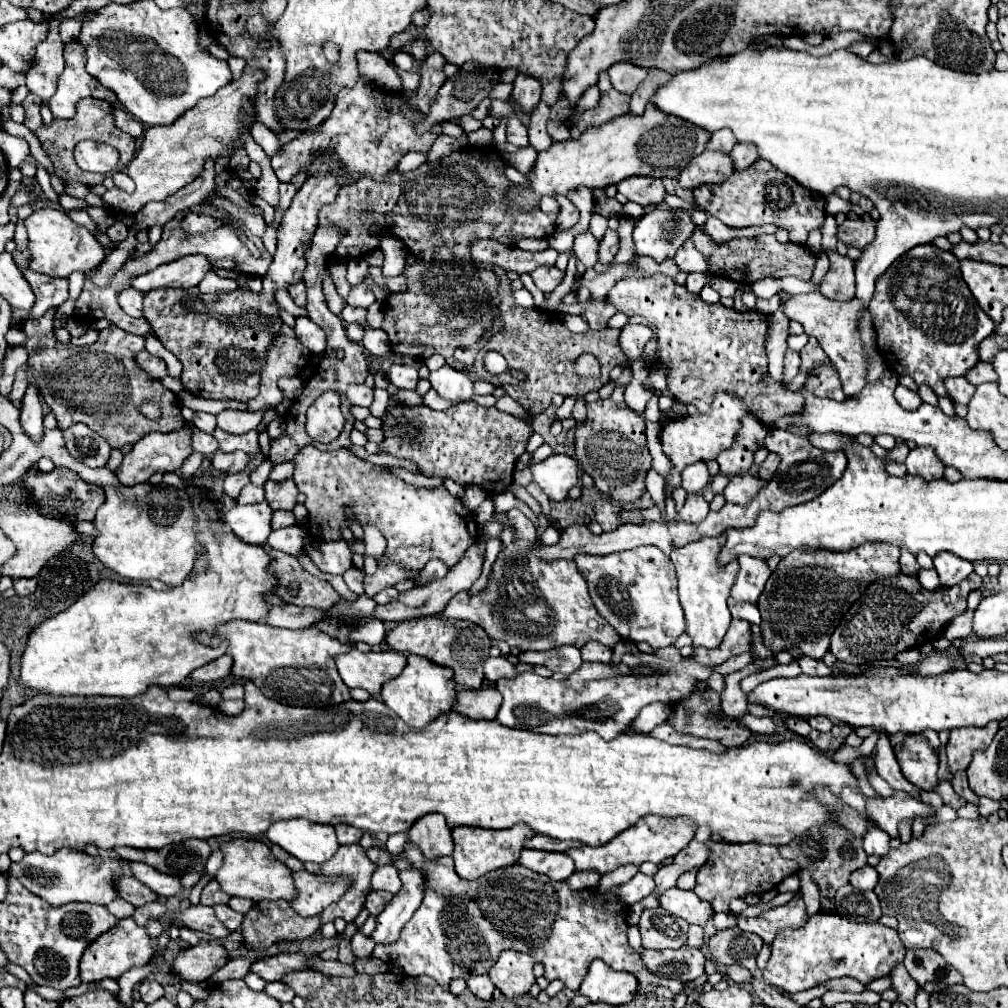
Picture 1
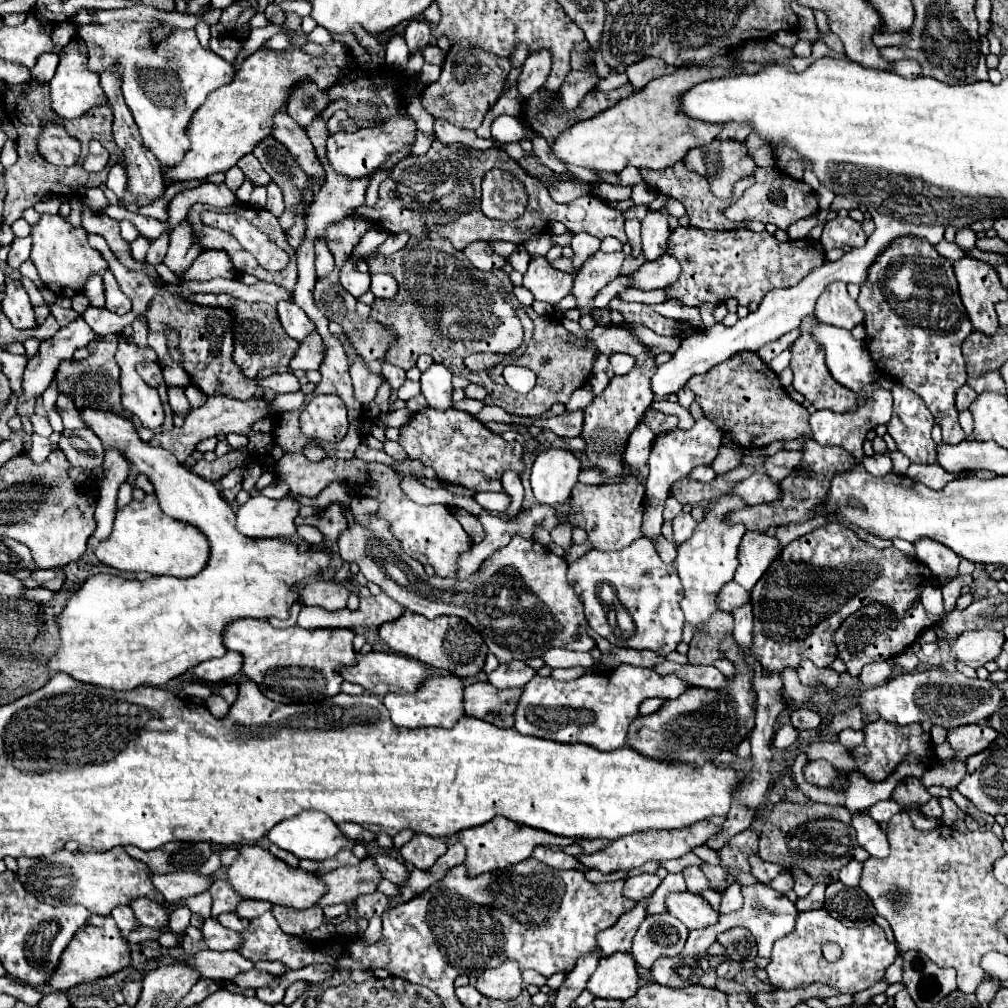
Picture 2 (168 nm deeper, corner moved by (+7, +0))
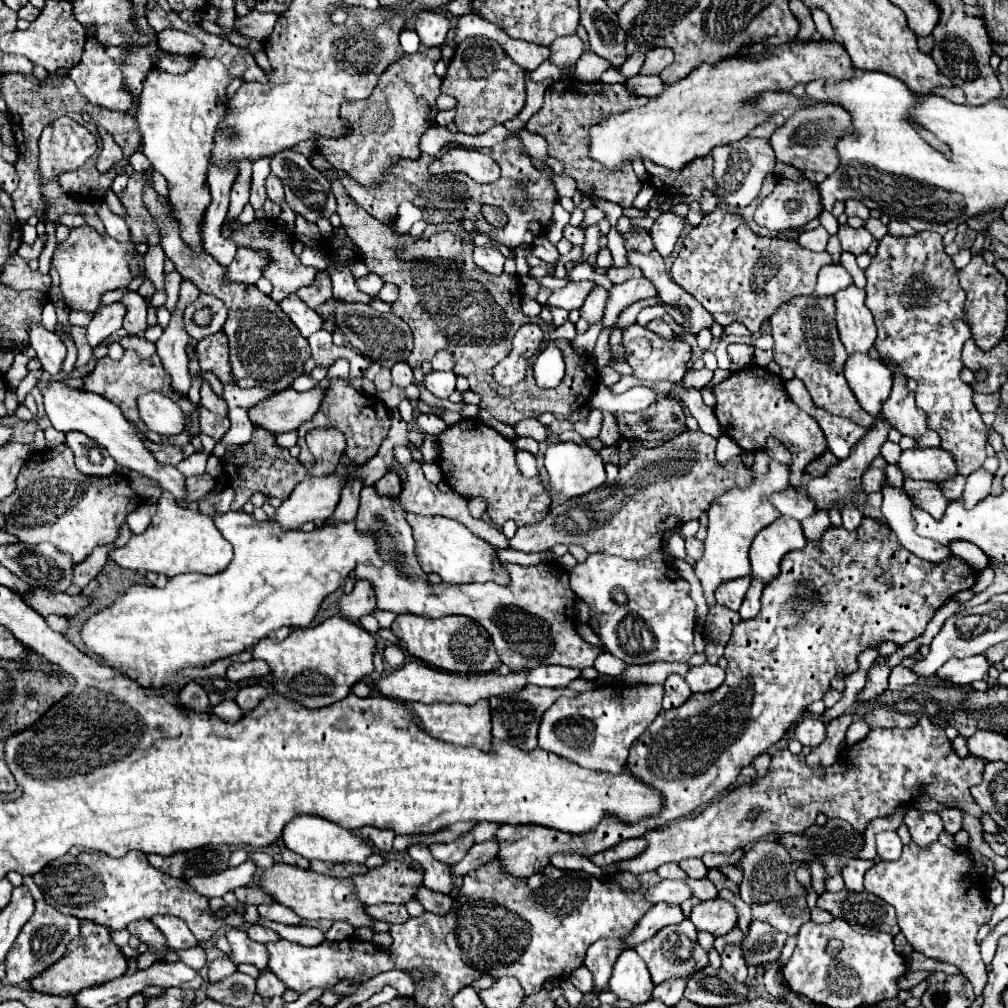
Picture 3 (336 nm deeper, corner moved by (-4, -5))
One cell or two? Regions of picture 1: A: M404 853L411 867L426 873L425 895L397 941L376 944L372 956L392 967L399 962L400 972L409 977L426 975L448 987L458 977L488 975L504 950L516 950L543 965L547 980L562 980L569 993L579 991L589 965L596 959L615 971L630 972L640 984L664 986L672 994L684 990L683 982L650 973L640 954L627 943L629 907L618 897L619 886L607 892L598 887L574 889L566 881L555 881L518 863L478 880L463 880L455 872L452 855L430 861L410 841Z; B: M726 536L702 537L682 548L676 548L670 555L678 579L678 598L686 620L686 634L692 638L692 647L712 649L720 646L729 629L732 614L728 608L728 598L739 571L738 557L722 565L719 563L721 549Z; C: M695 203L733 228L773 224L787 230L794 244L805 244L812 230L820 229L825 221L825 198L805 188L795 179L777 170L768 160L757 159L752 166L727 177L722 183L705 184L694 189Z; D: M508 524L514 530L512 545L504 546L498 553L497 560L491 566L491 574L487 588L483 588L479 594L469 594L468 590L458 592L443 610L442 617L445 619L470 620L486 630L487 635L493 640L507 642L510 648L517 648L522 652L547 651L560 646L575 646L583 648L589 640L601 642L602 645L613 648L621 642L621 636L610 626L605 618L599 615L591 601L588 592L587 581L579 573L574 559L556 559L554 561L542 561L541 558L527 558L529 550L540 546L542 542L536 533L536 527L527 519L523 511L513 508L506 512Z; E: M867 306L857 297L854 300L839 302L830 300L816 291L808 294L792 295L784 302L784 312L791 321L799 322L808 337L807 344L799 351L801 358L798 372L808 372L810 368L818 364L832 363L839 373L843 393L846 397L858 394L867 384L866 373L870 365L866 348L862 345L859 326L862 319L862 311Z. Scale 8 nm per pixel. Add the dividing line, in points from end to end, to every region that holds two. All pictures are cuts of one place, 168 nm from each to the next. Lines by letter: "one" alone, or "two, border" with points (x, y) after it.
A: one
B: one
C: one
D: one
E: two, border (808, 337), (813, 336), (815, 338), (830, 362)

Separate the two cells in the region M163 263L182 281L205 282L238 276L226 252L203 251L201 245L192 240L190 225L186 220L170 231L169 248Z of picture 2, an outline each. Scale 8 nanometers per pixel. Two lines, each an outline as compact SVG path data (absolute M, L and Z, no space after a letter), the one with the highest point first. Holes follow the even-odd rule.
M185 220L170 231L169 248L163 263L171 272L181 277L182 271L191 266L192 261L202 252L201 245L192 240L190 225Z
M222 250L203 251L191 266L182 271L182 281L205 282L212 279L234 279L238 273L228 254Z

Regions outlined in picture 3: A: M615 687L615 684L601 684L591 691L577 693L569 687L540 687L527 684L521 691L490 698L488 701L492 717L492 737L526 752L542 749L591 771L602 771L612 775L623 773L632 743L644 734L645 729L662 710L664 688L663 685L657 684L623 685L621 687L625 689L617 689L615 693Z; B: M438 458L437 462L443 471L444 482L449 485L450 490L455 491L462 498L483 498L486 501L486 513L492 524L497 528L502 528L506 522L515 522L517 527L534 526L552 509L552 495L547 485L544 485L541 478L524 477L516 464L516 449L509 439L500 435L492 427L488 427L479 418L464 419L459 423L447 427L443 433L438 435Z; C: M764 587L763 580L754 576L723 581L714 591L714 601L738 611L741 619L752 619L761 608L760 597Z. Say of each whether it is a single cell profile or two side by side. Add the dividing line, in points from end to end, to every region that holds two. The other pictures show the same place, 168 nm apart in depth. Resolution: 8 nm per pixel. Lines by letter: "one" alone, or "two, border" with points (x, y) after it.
A: two, border (580, 693), (573, 698), (559, 698), (542, 715), (537, 730), (538, 747)
B: one
C: two, border (752, 576), (744, 594), (738, 612)

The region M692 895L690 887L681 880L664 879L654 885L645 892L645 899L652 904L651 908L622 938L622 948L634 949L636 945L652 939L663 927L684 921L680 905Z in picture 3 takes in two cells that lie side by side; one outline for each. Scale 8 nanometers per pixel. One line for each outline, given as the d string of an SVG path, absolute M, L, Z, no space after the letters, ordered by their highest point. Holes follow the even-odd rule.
M664 879L645 892L645 899L649 900L649 904L664 902L680 906L683 901L691 898L692 895L690 887L684 881Z
M664 902L652 904L644 917L631 928L629 934L622 938L622 948L634 949L636 945L652 939L663 927L679 924L681 921L684 921L684 916L679 905Z

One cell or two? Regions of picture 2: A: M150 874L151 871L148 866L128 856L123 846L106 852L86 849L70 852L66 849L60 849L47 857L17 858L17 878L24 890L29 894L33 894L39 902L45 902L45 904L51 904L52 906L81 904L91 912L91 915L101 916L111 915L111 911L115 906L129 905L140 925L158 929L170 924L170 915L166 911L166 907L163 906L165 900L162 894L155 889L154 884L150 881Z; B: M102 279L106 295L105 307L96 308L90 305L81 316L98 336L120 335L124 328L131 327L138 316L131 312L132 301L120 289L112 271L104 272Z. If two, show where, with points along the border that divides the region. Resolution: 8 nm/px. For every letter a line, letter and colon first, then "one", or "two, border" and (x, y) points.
A: two, border (129, 904), (128, 902), (132, 897), (144, 896), (162, 905)
B: two, border (105, 307), (119, 314), (127, 311), (130, 312)

